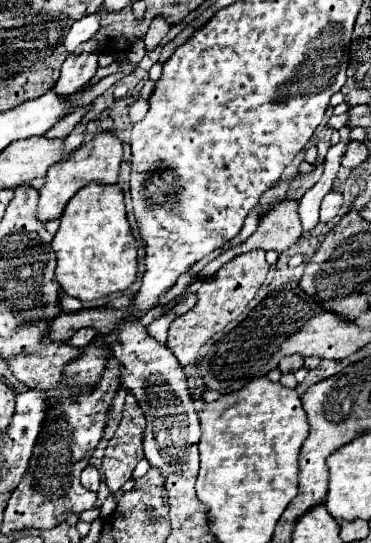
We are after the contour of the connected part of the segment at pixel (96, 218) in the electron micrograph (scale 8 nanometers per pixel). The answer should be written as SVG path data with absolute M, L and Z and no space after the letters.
M89 183L79 189L65 207L51 247L57 253L57 281L67 295L93 301L129 289L137 277L139 243L127 221L121 187L117 183Z

